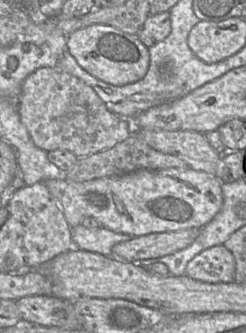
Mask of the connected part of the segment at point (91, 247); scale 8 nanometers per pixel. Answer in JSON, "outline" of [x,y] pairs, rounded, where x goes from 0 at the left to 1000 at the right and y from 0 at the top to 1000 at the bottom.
{"outline":[[[337,676],[289,685],[289,709],[325,751],[390,757],[427,769],[455,766],[463,736],[537,715],[520,703],[476,700],[419,679],[354,685]]]}

